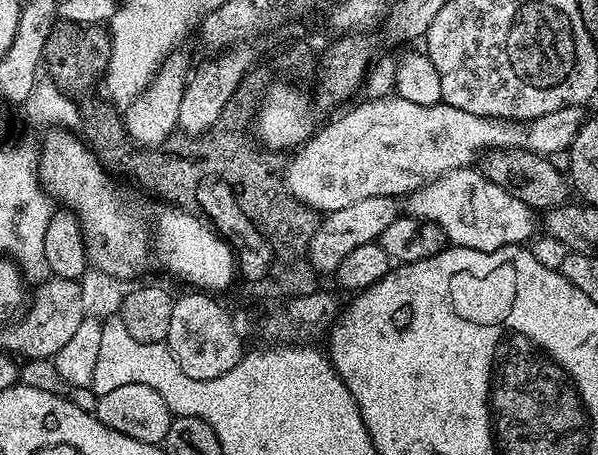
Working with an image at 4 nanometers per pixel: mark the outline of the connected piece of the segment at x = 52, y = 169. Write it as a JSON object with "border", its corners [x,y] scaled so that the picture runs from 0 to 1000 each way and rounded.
{"border":[[[87,279],[79,290],[74,312],[64,319],[67,402],[75,424],[95,444],[100,440],[109,462],[134,479],[149,576],[207,620],[244,598],[247,503],[241,497],[239,468],[227,459],[222,433],[204,409],[194,407],[186,389],[189,382],[125,290],[107,279]]]}

